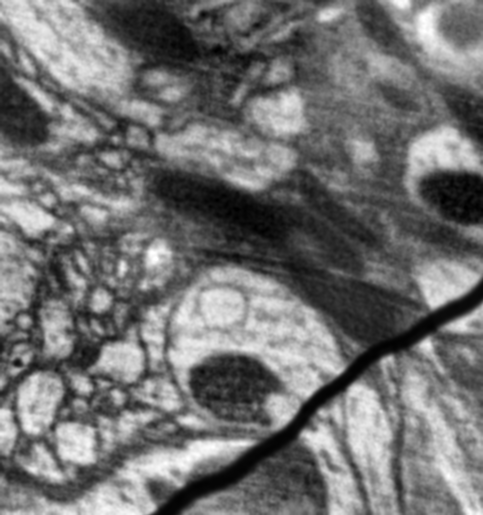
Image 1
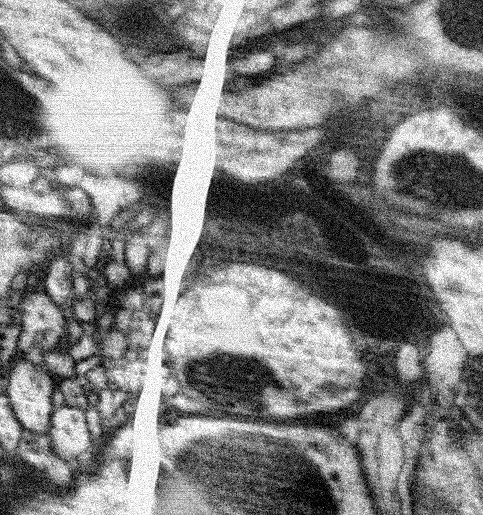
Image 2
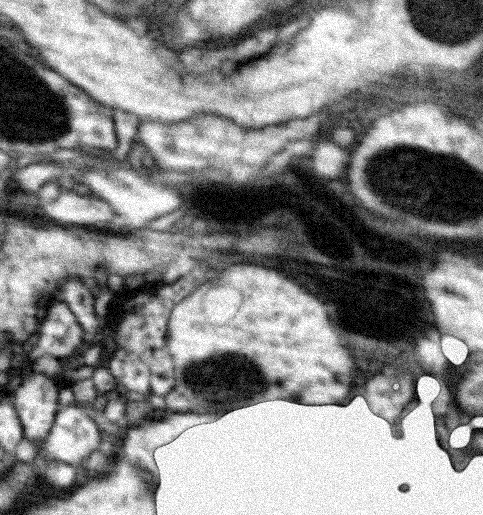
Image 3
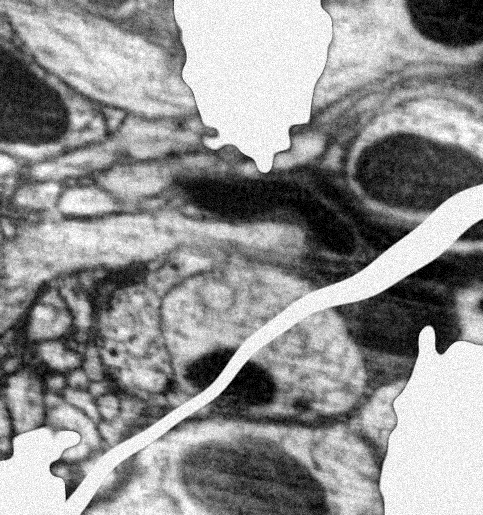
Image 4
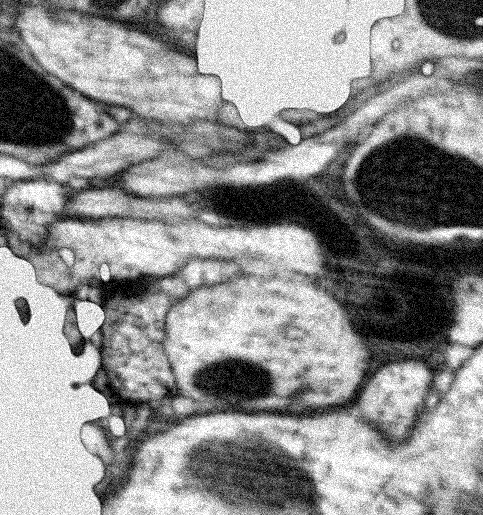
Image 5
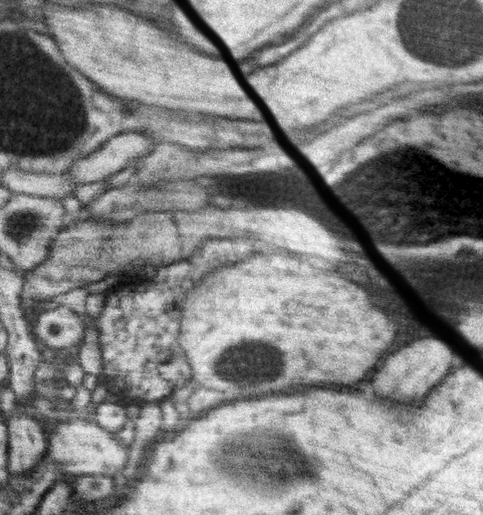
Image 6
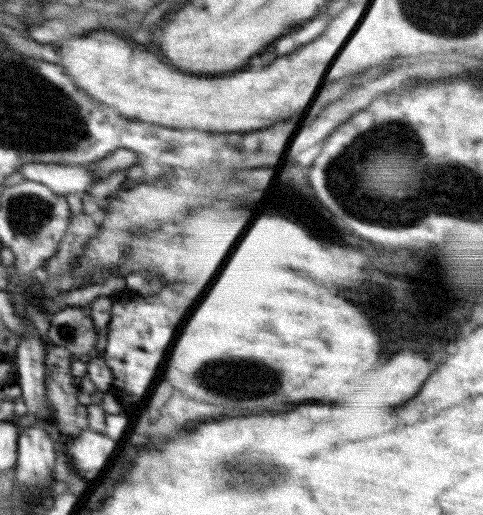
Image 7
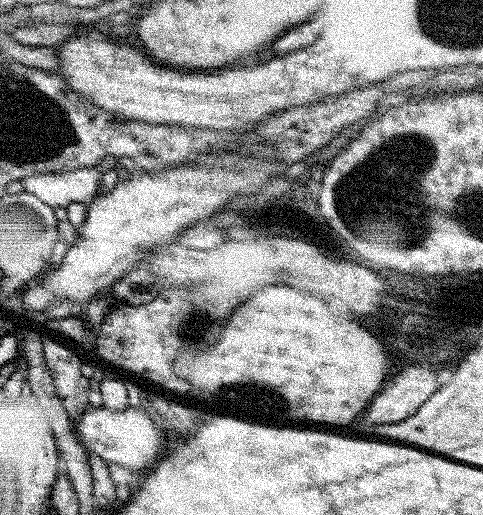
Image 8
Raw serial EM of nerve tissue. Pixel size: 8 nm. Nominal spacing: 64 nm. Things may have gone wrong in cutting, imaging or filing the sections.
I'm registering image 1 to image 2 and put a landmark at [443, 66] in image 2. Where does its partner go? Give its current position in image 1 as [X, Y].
[440, 74]

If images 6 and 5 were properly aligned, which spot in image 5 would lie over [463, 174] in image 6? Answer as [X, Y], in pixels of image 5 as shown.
[455, 159]

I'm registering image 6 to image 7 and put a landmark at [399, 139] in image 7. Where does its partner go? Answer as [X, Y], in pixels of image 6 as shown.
[414, 161]

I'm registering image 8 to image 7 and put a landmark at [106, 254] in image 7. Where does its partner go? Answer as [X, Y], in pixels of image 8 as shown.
[97, 265]

